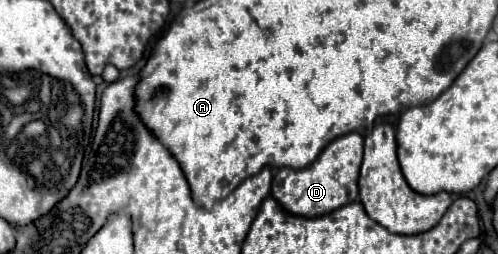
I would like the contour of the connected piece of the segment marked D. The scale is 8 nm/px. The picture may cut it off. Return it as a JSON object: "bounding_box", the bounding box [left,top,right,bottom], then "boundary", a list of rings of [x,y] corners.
{"bounding_box":[271,133,363,219],"boundary":[[[347,133],[331,141],[321,155],[305,169],[279,169],[271,183],[271,197],[275,197],[281,207],[291,215],[301,215],[307,219],[327,215],[343,205],[359,199],[357,179],[363,159],[363,137],[359,133]]]}

